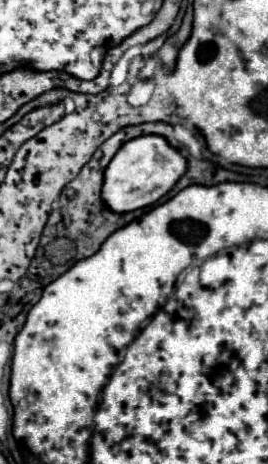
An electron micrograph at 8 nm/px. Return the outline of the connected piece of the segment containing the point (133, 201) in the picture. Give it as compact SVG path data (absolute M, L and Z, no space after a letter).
M143 135L131 139L117 151L115 159L111 159L105 171L103 201L115 213L127 213L153 205L171 191L171 187L183 177L185 171L187 159L181 155L179 149L171 147L167 139L163 139L161 135Z

